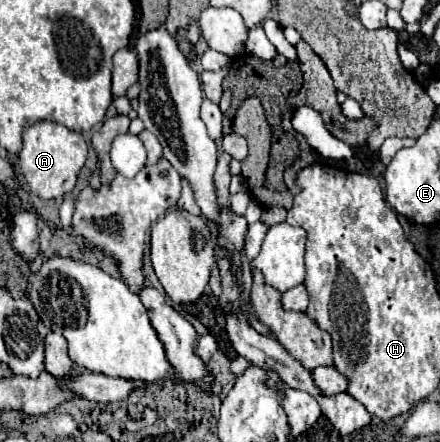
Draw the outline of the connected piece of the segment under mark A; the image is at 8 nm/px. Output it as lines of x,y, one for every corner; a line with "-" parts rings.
38,121
32,127
26,127
24,147
18,153
18,165
24,175
28,189
40,199
58,199
74,189
78,173
86,161
86,143
80,133
70,131
68,127
52,121

